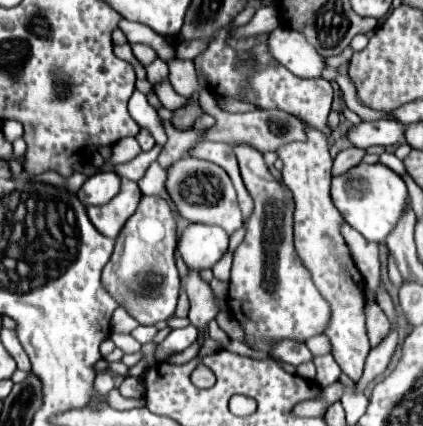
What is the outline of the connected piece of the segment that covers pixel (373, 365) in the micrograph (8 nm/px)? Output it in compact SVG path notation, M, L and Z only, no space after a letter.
M391 332L387 336L387 340L383 340L381 346L377 346L377 348L373 348L373 350L369 352L363 378L357 382L357 390L359 390L359 392L363 392L365 386L367 386L371 380L379 378L379 376L387 370L389 360L391 360L391 356L393 356L397 345L398 335L396 332Z

